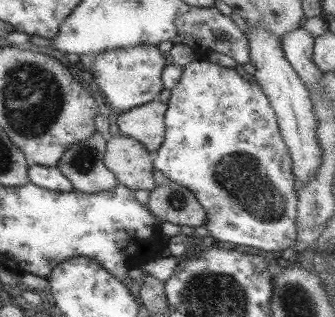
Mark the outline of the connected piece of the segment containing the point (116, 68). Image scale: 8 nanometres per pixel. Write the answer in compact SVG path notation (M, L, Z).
M142 45L128 49L111 49L92 57L94 82L102 89L108 106L103 109L118 114L146 105L157 99L164 90L162 69L169 62L158 46Z

